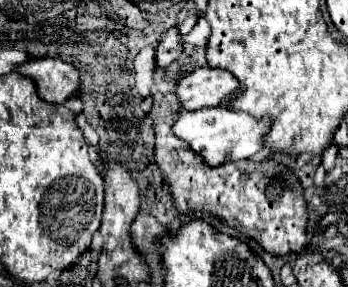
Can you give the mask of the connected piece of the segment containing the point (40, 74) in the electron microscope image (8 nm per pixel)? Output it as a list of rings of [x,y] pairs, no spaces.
[[[32,58],[16,66],[16,72],[34,80],[38,96],[50,104],[62,104],[80,88],[78,70],[60,58]]]

